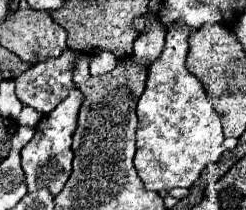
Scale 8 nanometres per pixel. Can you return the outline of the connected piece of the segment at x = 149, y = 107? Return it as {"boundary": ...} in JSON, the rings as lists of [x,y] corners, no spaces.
{"boundary":[[[173,23],[167,31],[165,37],[165,47],[163,53],[159,55],[159,59],[155,59],[155,63],[149,65],[149,73],[147,73],[147,85],[143,95],[139,97],[137,103],[137,117],[139,117],[139,127],[137,127],[137,151],[135,151],[135,169],[145,185],[145,189],[149,191],[169,191],[173,187],[191,187],[201,171],[219,161],[219,157],[223,155],[223,129],[221,129],[221,121],[217,111],[213,109],[211,101],[207,99],[203,85],[199,83],[199,79],[187,71],[185,67],[185,57],[189,51],[189,33],[191,29],[185,23]]]}

